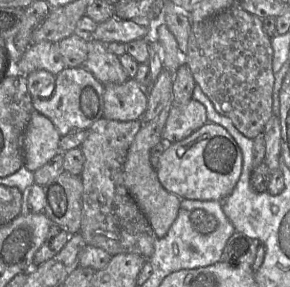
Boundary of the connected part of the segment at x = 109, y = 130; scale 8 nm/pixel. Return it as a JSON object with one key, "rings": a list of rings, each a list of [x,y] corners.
{"rings":[[[102,117],[88,128],[87,137],[79,147],[85,157],[80,174],[83,183],[80,232],[87,245],[101,248],[112,256],[133,253],[149,260],[158,237],[124,182],[127,152],[142,126],[141,119],[118,121]]]}

